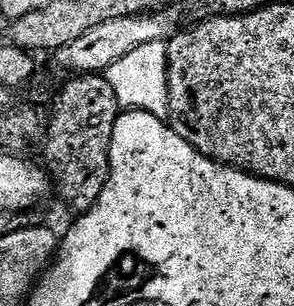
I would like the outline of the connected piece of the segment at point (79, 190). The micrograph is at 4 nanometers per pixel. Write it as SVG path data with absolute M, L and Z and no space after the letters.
M78 75L69 78L69 83L61 89L56 95L56 100L53 101L52 107L50 106L50 114L48 117L48 134L44 141L42 148L42 156L44 155L43 162L46 164L47 170L50 172L50 178L54 184L55 194L60 194L60 199L68 207L73 207L76 213L83 213L89 211L94 204L98 201L98 197L102 193L102 189L106 189L106 181L108 180L108 174L110 173L110 141L114 137L114 125L116 124L116 118L122 113L122 108L118 97L114 93L114 85L110 85L110 81L103 75Z

